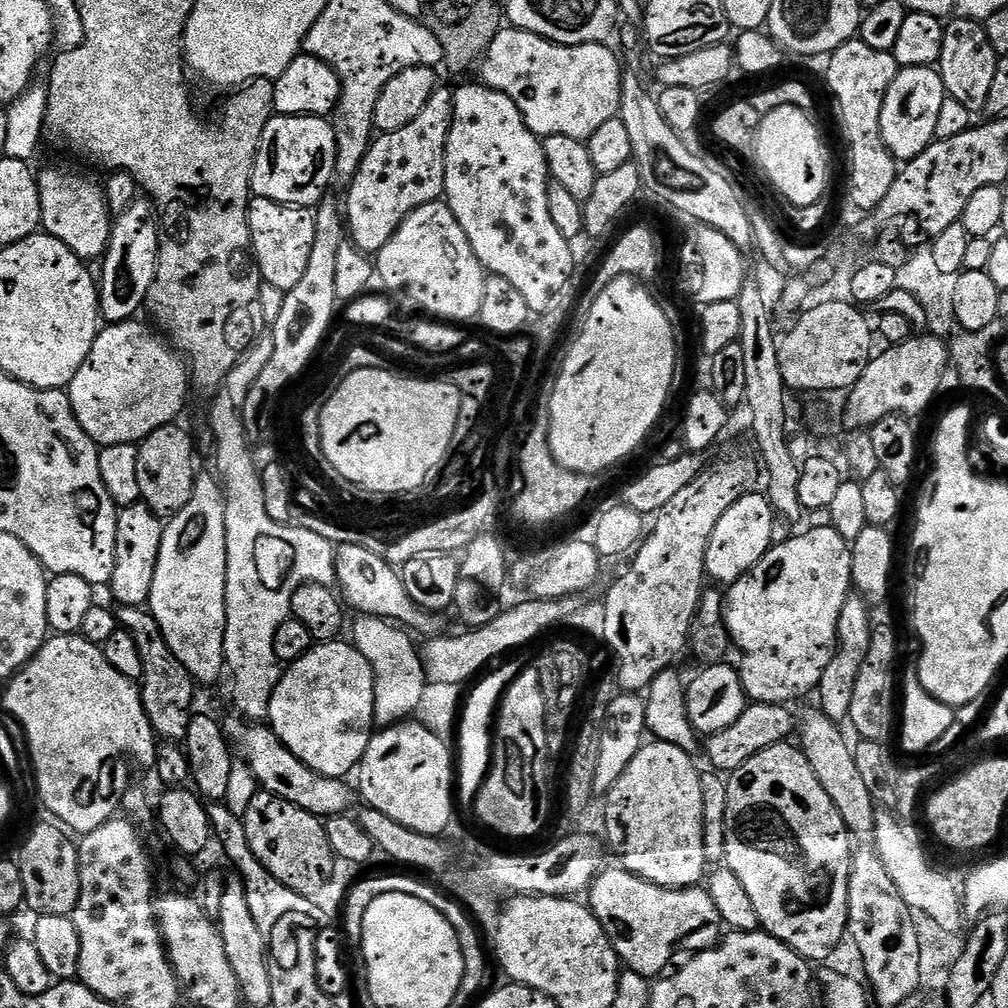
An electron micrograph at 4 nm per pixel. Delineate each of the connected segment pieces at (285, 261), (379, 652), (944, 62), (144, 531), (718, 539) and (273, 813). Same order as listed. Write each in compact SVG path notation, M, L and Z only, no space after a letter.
M252 196L248 201L248 225L252 239L252 254L260 267L260 279L265 285L277 288L280 294L294 290L306 274L310 250L314 247L315 211L289 204L270 202L270 198Z
M357 615L355 643L366 650L366 655L376 683L376 711L374 720L377 725L391 726L411 717L420 707L426 677L421 649L411 640L413 637L401 625L383 616Z
M952 18L945 23L938 65L944 91L951 99L962 102L962 106L966 106L966 110L973 114L984 112L986 98L990 98L990 86L994 83L997 59L994 46L990 46L990 38L986 38L986 30L981 21Z
M137 502L119 509L116 517L116 557L110 591L117 605L129 604L135 608L147 605L154 582L154 570L164 537L165 521L150 506Z
M749 494L743 496L722 518L718 518L718 526L714 526L714 534L710 534L710 542L706 546L705 573L712 576L723 586L731 586L738 578L742 578L760 561L772 547L772 522L774 513L772 501L767 495Z
M263 790L257 791L242 817L250 850L262 866L274 874L278 882L282 882L282 886L290 886L290 890L311 897L327 886L332 876L334 857L321 817Z

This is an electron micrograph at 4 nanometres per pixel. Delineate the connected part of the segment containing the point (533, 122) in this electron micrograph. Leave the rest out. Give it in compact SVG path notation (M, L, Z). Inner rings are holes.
M508 26L490 42L479 65L479 79L489 88L506 94L506 98L510 98L514 106L518 106L526 126L534 135L543 138L566 134L575 140L587 141L594 134L594 130L602 126L602 122L617 119L620 111L622 63L620 64L619 58L608 47L607 43L555 44L533 32Z

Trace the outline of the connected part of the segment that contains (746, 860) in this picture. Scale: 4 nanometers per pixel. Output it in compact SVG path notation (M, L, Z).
M791 743L775 744L750 758L727 777L726 854L724 864L742 881L750 903L758 913L763 931L790 946L809 962L824 960L843 940L848 931L848 887L853 837L830 794L822 790L818 774L799 747Z

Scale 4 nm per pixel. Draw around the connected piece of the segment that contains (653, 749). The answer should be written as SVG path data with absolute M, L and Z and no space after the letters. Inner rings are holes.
M659 742L645 743L638 754L634 754L634 762L626 766L622 778L618 778L618 782L614 782L606 794L605 800L608 801L604 804L604 828L608 831L607 843L610 848L612 843L613 850L620 855L619 863L635 876L663 888L691 888L699 885L705 879L709 867L702 842L704 819L701 769L696 768L692 759L689 753L678 750L678 746Z

